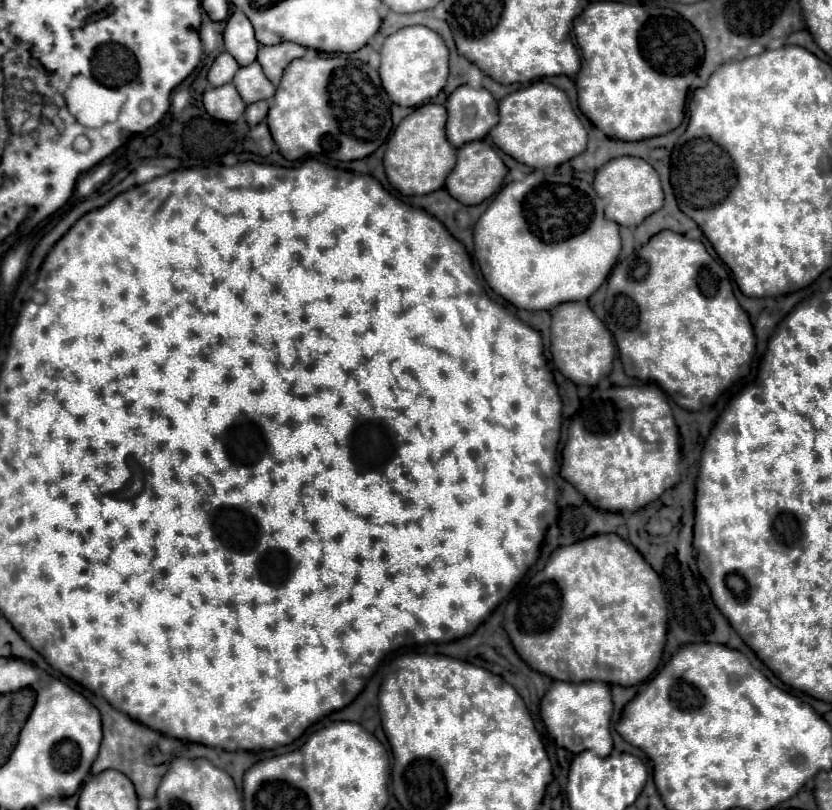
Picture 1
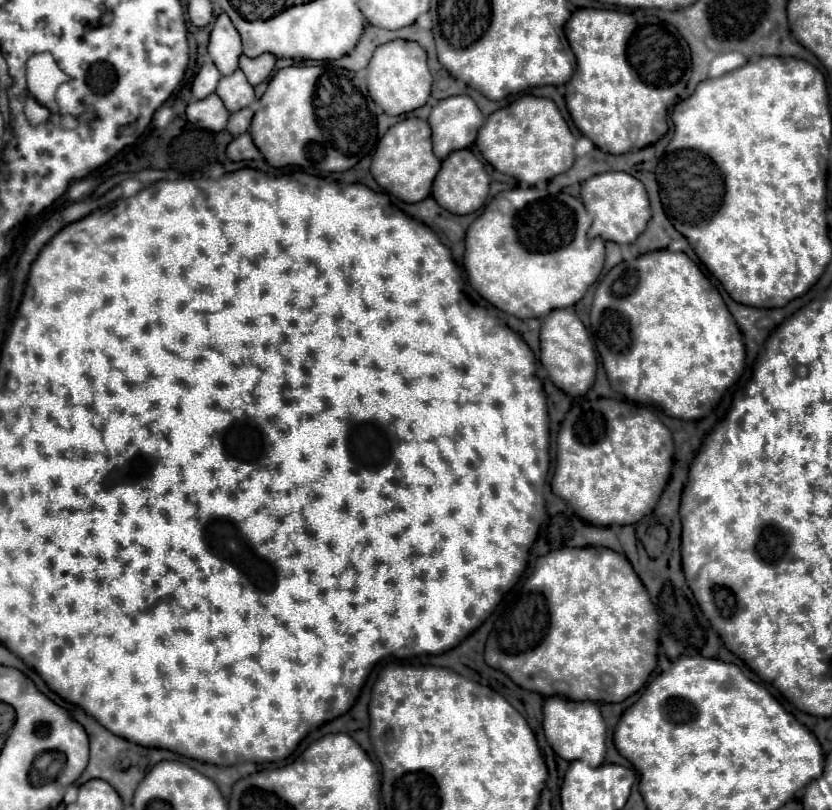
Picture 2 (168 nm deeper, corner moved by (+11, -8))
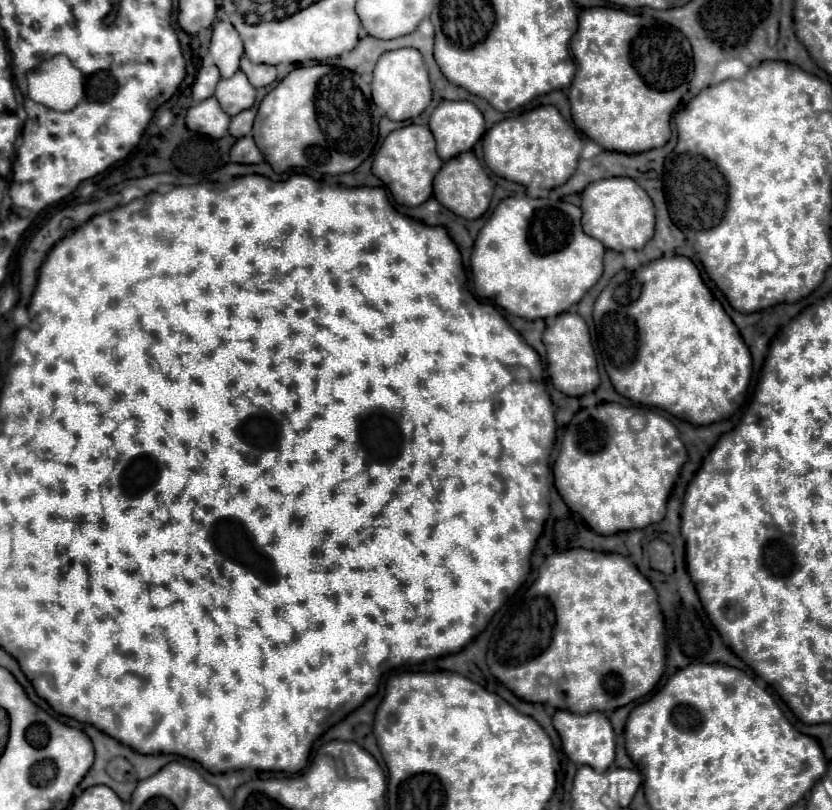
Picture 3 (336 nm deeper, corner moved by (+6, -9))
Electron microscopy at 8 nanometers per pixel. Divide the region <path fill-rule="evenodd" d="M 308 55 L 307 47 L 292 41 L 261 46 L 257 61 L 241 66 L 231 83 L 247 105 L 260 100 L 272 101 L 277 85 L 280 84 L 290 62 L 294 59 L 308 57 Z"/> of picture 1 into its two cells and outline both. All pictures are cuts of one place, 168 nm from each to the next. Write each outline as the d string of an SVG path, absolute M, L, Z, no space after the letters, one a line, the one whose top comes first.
M284 41L277 45L261 46L258 51L257 62L271 80L274 86L280 84L280 80L290 62L294 59L305 58L309 55L309 49L292 41Z
M257 61L241 66L231 82L236 87L244 103L250 105L260 100L272 101L277 86L274 86Z

